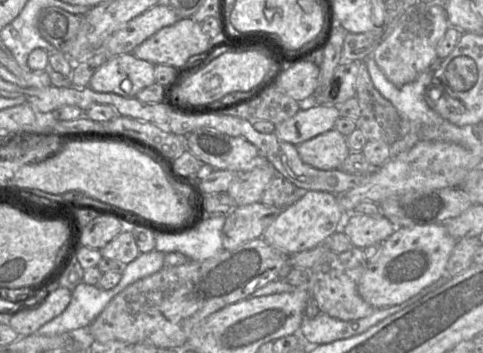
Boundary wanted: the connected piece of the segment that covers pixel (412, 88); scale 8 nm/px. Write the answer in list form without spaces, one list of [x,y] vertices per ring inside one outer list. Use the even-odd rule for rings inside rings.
[[[372,56],[368,57],[365,60],[365,63],[374,87],[382,94],[383,97],[394,105],[403,119],[408,119],[410,121],[410,131],[403,138],[399,139],[390,146],[391,157],[408,151],[416,143],[418,143],[419,130],[422,126],[432,126],[434,128],[441,126],[443,123],[443,118],[431,110],[424,99],[425,89],[432,80],[432,73],[429,73],[429,71],[424,71],[420,73],[414,81],[401,87],[396,87],[385,77]]]

